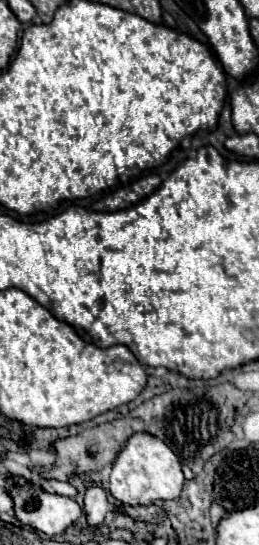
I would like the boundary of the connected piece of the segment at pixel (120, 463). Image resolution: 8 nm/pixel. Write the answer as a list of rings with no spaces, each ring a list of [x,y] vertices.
[[[134,434],[116,458],[110,474],[110,494],[124,506],[146,506],[158,500],[174,500],[182,494],[184,474],[178,456],[150,434]]]

